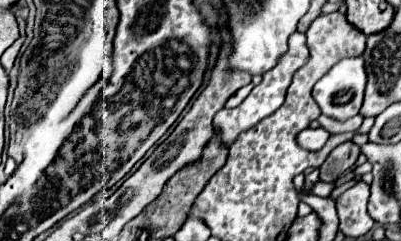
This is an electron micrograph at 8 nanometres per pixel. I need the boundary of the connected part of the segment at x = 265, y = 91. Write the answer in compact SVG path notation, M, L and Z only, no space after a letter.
M295 31L295 33L289 37L289 51L279 59L277 67L273 67L271 71L267 71L267 73L263 75L261 83L253 87L253 91L245 97L245 101L243 101L239 107L235 107L235 109L221 109L221 111L215 115L213 123L215 123L217 129L221 129L221 139L223 139L223 143L225 143L227 147L231 147L233 139L237 139L237 135L239 135L241 131L247 131L249 127L257 125L261 119L269 117L271 113L275 113L275 111L283 105L283 99L285 99L287 87L289 87L289 83L291 83L291 77L293 77L295 71L305 63L307 55L309 55L309 49L307 49L307 43L305 43L305 35L299 33L299 31Z

